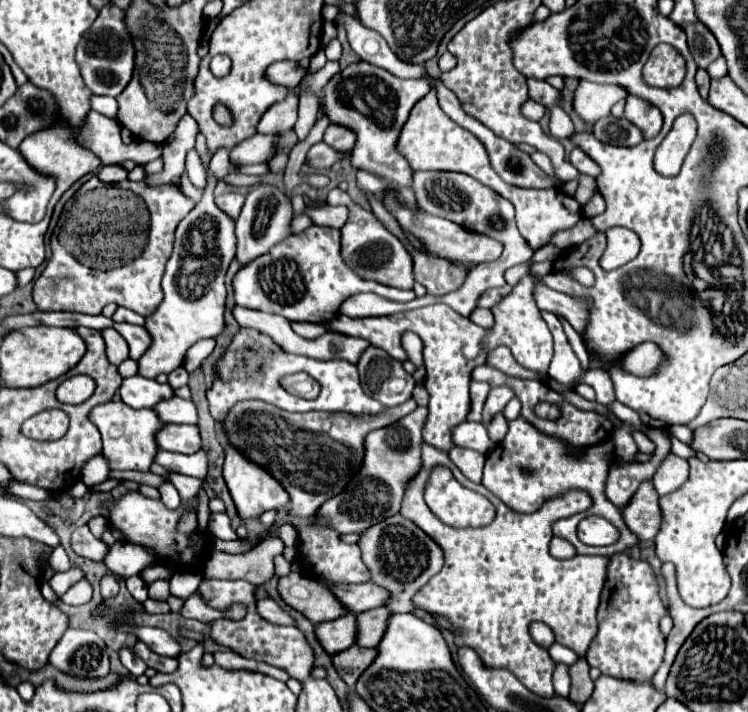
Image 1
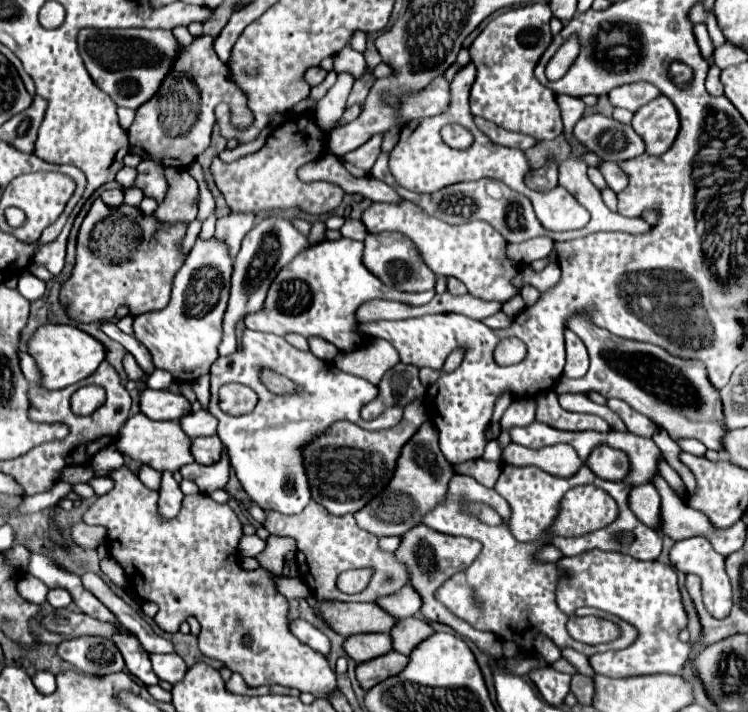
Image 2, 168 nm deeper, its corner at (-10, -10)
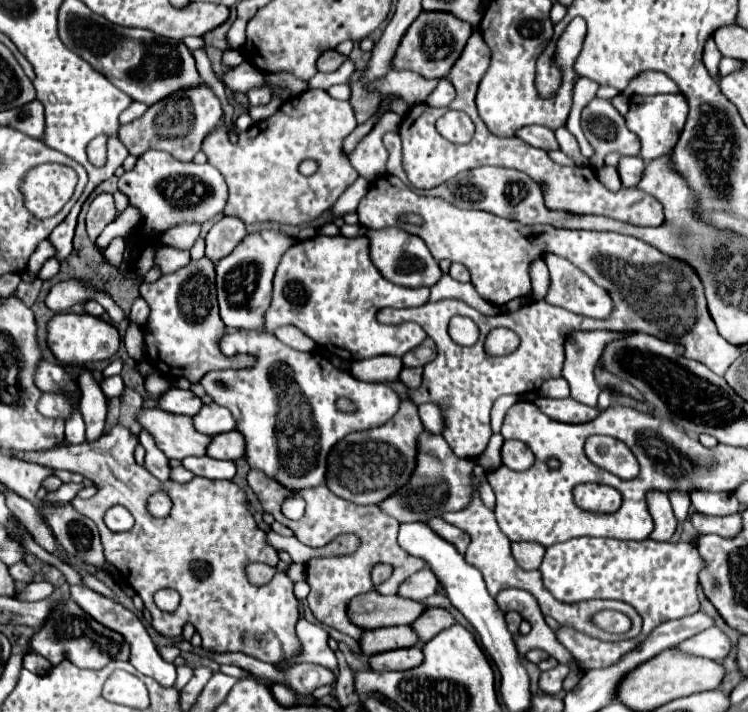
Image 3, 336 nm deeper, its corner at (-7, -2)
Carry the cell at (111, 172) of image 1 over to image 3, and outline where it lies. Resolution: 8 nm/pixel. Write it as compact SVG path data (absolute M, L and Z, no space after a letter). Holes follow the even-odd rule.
M97 194L95 200L91 202L89 206L89 212L87 212L87 232L89 232L89 238L95 240L103 228L113 222L117 216L117 208L115 208L115 200L113 200L113 194Z

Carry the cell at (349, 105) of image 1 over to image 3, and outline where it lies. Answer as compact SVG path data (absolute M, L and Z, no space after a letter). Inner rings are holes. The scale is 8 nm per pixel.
M441 80L437 84L437 88L427 96L427 104L429 106L449 106L451 100L455 98L455 92L453 92L453 86L449 80Z

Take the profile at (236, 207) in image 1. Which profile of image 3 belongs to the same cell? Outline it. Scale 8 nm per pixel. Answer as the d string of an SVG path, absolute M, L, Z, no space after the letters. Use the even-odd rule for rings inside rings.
M223 216L219 222L213 224L213 228L207 234L207 250L205 256L213 262L227 256L247 234L245 222L233 216Z

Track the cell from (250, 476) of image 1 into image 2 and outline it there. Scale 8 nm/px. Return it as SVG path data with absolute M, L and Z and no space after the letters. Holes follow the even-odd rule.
M244 330L242 346L230 354L220 356L210 370L210 404L208 410L218 418L218 436L232 458L234 472L242 482L248 496L264 510L276 510L282 514L300 514L310 504L310 486L306 468L302 462L302 446L324 434L330 424L348 420L362 424L366 430L392 428L402 418L402 406L386 408L378 418L366 422L360 418L360 410L366 402L378 396L378 388L364 378L338 370L332 362L316 358L312 352L302 352L290 346L284 338L274 334L262 334ZM260 368L270 368L296 384L292 394L274 394L260 382ZM226 382L240 382L250 386L258 394L258 404L250 414L230 416L218 408L218 386Z

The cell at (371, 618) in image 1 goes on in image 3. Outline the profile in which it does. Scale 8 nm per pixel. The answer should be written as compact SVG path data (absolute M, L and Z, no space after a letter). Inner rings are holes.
M425 608L423 614L411 624L411 628L419 636L419 644L425 644L435 634L439 634L441 630L445 630L453 624L455 624L455 620L447 610L443 610L443 608Z

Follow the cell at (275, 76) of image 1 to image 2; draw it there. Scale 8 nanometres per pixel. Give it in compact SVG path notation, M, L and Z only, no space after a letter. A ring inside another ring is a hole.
M316 66L316 68L310 68L304 78L306 78L306 82L308 82L310 86L316 86L316 84L320 84L320 82L326 78L326 74L328 74L326 70L322 70L320 66Z

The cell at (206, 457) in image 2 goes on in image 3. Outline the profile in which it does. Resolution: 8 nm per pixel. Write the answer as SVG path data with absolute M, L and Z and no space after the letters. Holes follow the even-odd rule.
M223 432L211 438L207 456L219 460L237 460L243 456L243 436L237 432Z

